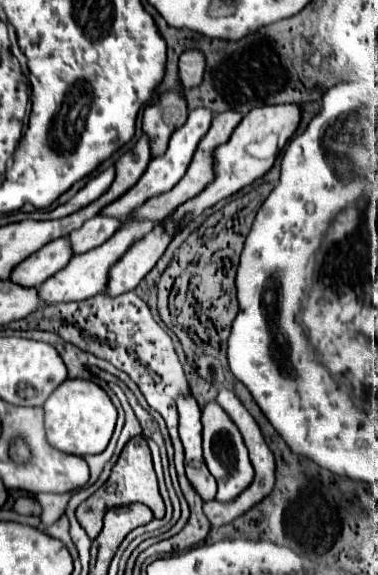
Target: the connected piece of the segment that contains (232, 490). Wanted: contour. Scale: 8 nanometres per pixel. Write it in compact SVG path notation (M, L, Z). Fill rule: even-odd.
M212 401L206 405L204 413L202 413L202 425L204 425L204 461L210 469L210 473L216 477L218 481L218 495L216 499L220 503L230 503L234 501L254 479L254 469L252 463L248 459L246 453L246 445L242 441L242 435L238 433L238 427L230 421L230 417L226 417L224 409Z

